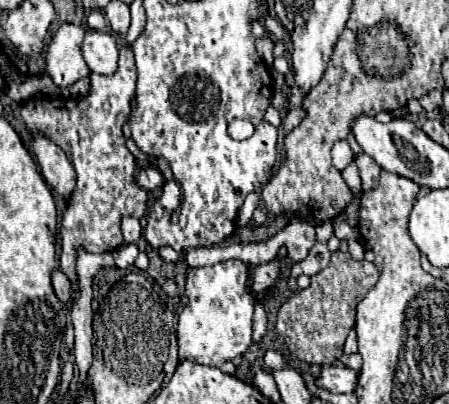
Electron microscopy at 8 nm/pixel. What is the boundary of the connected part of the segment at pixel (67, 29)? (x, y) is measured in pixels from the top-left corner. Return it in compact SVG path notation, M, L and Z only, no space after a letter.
M63 23L57 31L51 33L43 57L45 71L57 87L69 87L75 81L89 77L89 67L81 55L81 43L87 29L83 25Z

